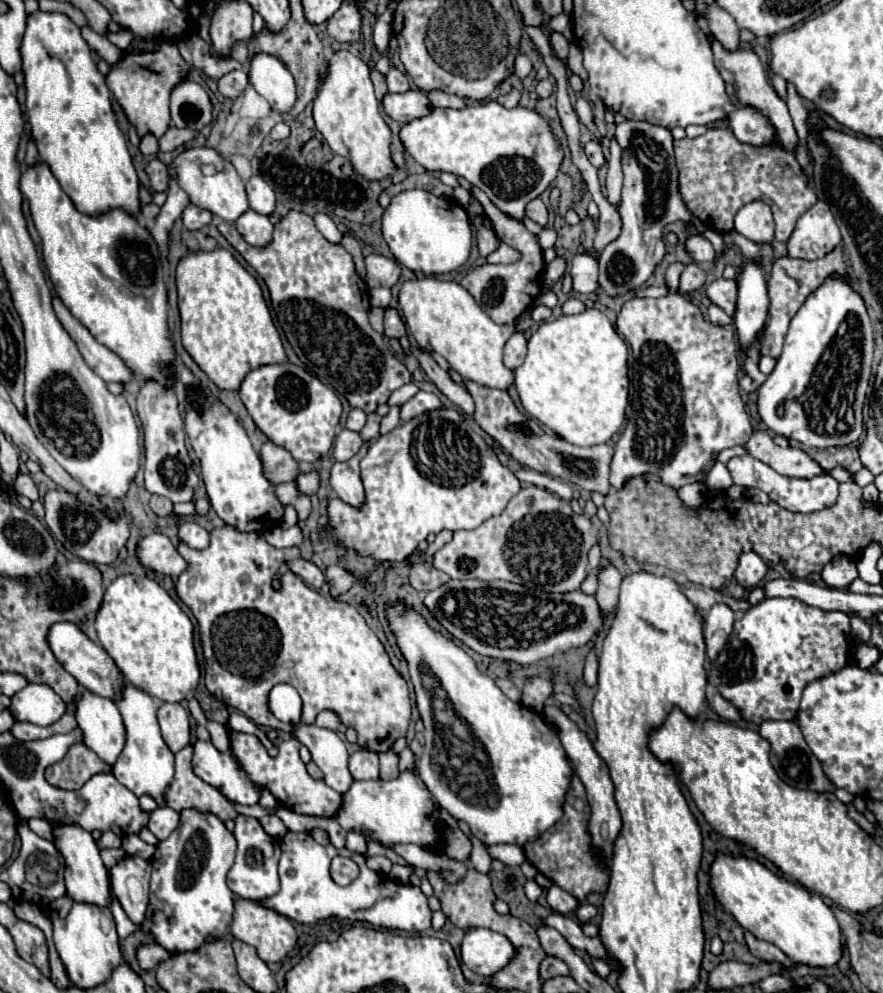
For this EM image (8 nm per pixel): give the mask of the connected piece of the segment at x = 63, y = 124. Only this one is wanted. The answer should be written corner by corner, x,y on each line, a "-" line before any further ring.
35,11
27,15
27,29
21,41
21,59
27,91
27,117
31,123
31,135
39,149
41,161
45,161
59,185
71,197
75,207
81,213
97,215
105,209
121,207
129,213
139,211
139,179
127,151
123,133
117,127
115,113
111,109
111,91
107,87
105,75
97,71
97,65
91,57
91,49
81,37
81,27
77,27
65,13
47,13

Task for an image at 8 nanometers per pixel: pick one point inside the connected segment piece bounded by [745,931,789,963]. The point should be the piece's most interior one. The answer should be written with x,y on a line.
765,951

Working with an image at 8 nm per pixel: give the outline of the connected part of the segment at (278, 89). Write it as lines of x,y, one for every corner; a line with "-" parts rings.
265,53
255,55
249,65
249,79
255,91
269,101
273,111
287,115
293,109
297,101
293,75
279,59

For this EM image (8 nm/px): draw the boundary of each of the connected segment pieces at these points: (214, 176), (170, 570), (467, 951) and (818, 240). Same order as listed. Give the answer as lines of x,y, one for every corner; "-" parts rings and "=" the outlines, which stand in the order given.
195,147
195,149
183,151
171,163
169,173
177,175
179,185
187,191
193,205
207,209
209,213
221,217
227,223
235,223
245,211
249,211
249,201
247,201
247,193
245,193
245,185
243,185
241,177
237,175
235,167
229,161
221,159
217,155
217,151
213,151
213,149
=
161,533
143,537
137,545
137,555
145,567
161,571
169,577
179,577
183,571
187,571
187,561
179,555
169,537
=
469,929
461,943
461,961
475,973
491,977
515,955
507,937
491,929
=
817,201
799,217
795,231
787,241
787,253
789,257
799,259
819,259
837,245
841,245
841,233
829,213
829,205

